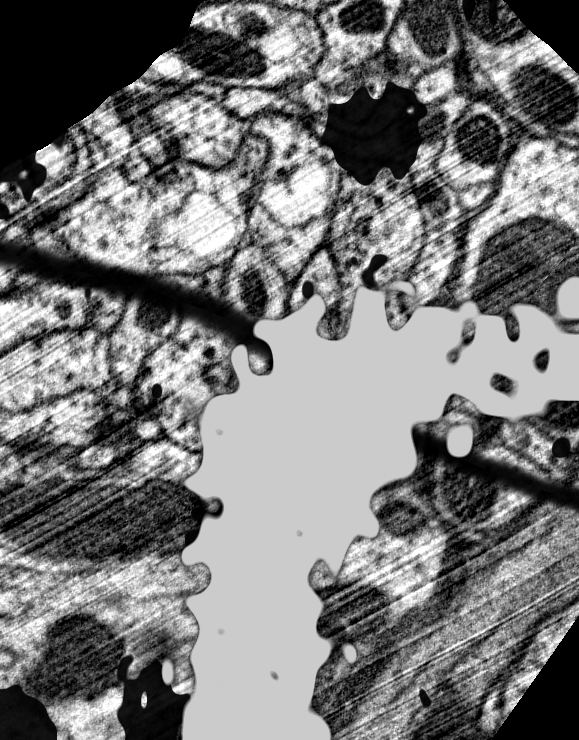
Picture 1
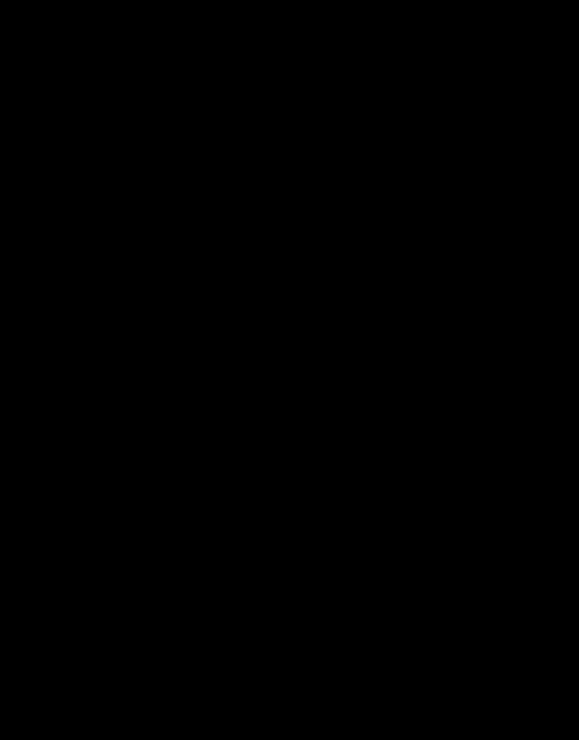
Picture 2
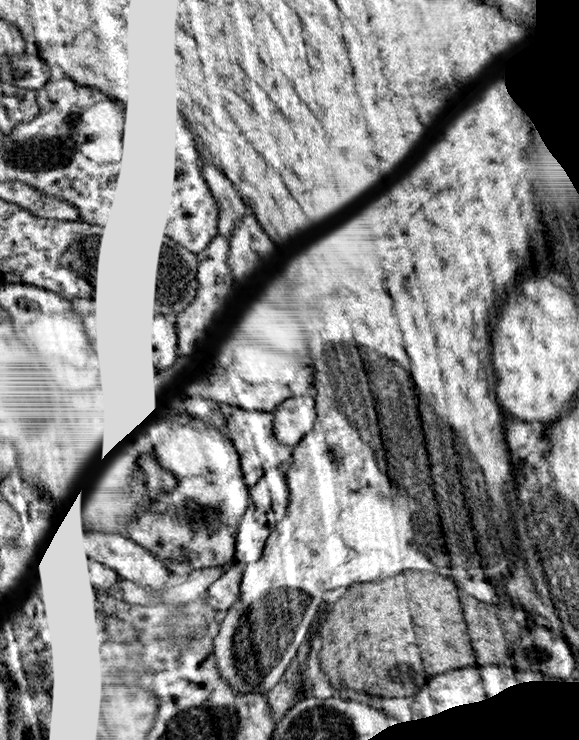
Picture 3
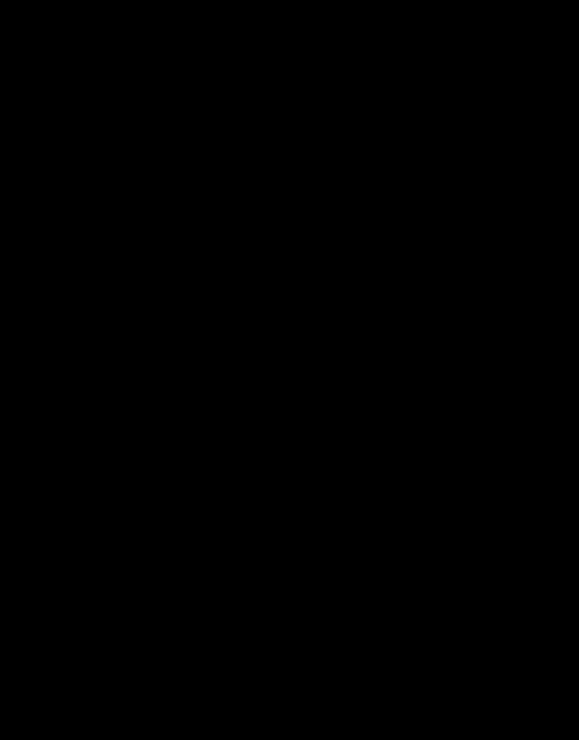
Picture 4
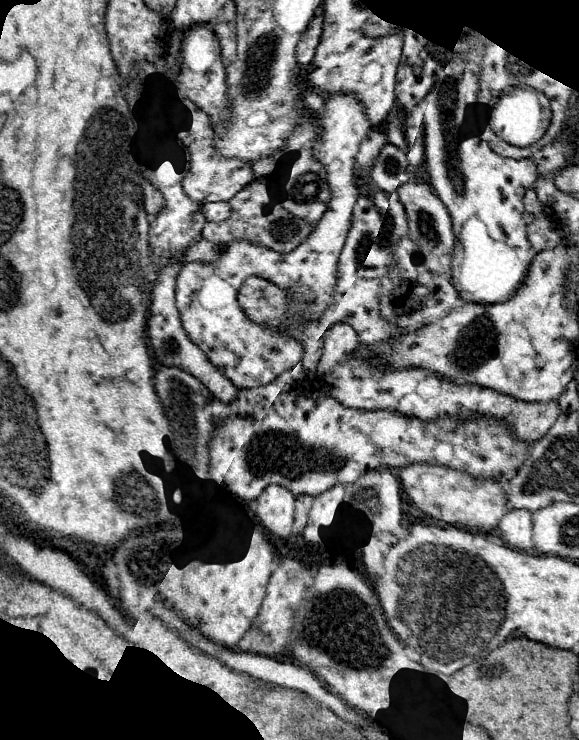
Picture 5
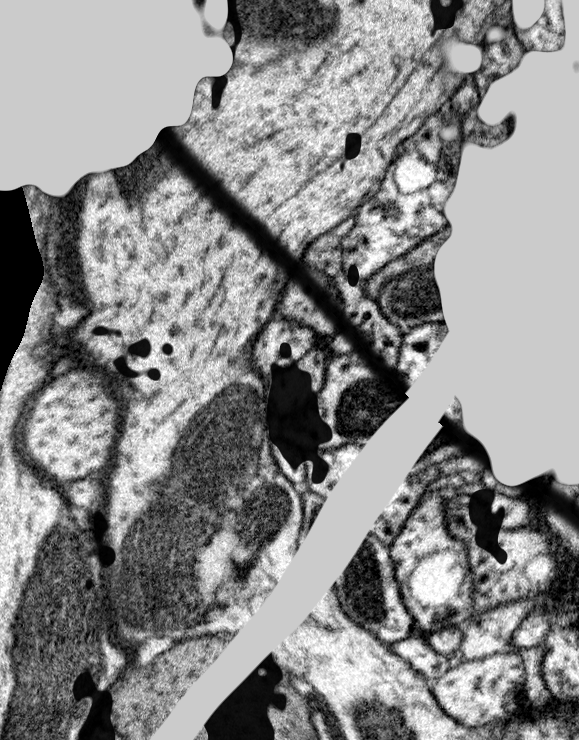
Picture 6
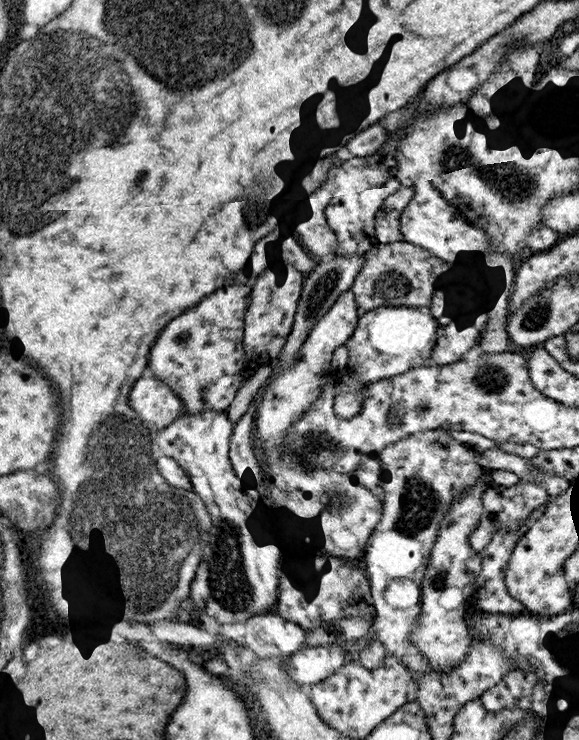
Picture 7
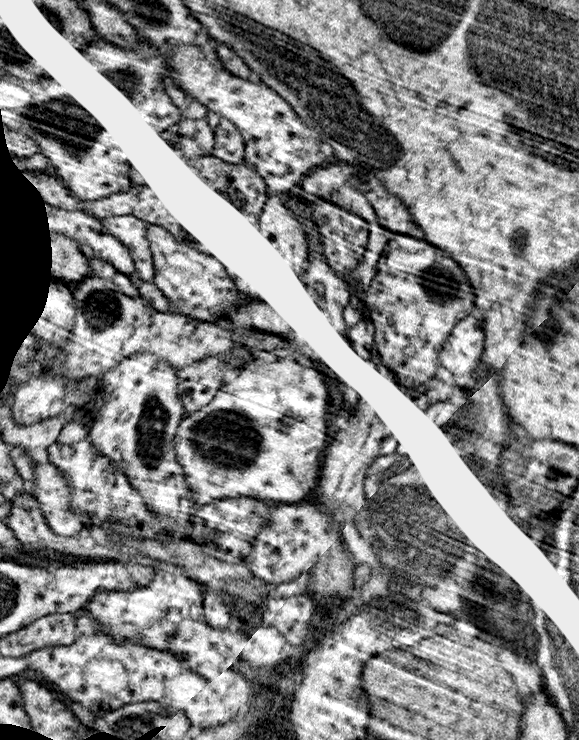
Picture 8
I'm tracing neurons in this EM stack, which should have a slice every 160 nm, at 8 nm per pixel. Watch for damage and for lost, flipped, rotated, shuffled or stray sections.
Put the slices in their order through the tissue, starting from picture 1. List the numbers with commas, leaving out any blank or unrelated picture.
1, 5, 8, 7, 6, 3

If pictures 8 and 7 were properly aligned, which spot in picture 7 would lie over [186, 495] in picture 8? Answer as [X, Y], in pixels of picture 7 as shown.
[373, 556]

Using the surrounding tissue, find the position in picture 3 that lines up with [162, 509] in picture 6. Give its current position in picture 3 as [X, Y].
[448, 450]

